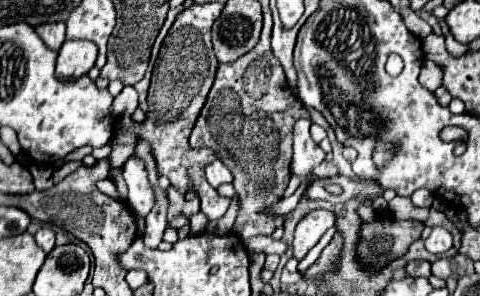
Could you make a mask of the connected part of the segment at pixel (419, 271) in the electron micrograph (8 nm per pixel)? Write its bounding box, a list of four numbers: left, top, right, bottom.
[406,261,430,277]

